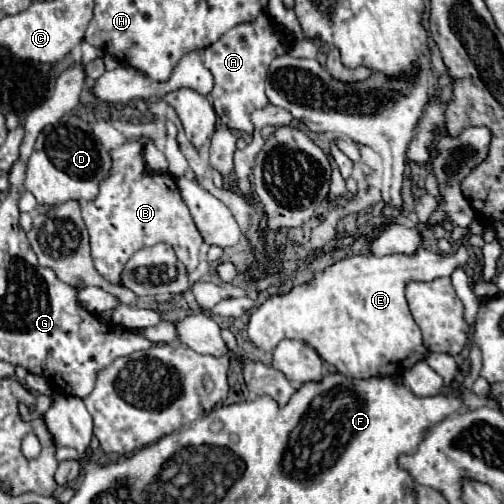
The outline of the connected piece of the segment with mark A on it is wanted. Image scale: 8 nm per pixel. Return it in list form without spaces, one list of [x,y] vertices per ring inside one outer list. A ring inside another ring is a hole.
[[[266,11],[258,15],[254,23],[242,23],[224,33],[216,43],[204,49],[204,65],[214,75],[214,91],[212,91],[212,105],[220,121],[230,127],[244,131],[248,135],[254,133],[254,125],[250,121],[250,114],[256,109],[262,109],[269,104],[264,93],[264,83],[268,75],[268,65],[274,55],[284,55],[288,51],[288,39],[284,37],[282,29],[268,21]]]

